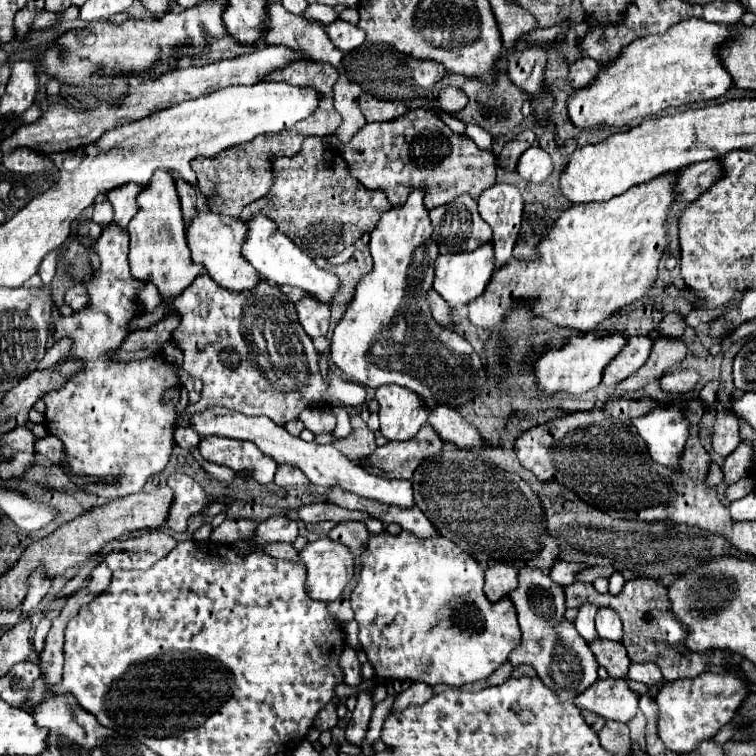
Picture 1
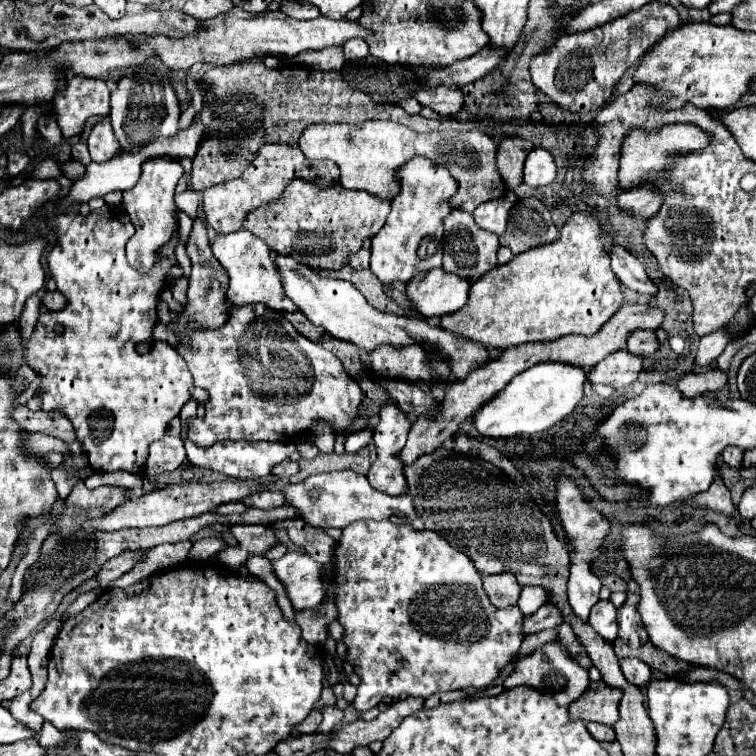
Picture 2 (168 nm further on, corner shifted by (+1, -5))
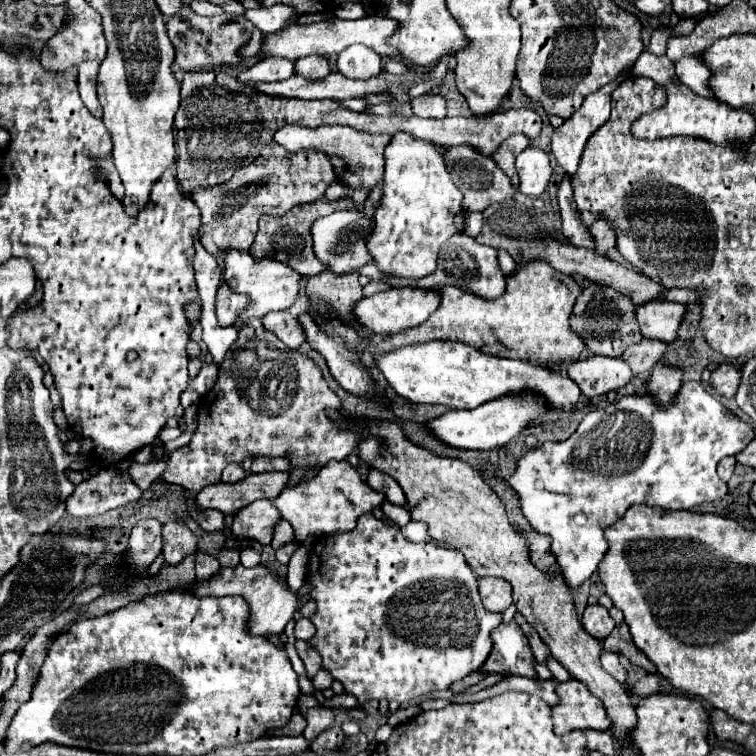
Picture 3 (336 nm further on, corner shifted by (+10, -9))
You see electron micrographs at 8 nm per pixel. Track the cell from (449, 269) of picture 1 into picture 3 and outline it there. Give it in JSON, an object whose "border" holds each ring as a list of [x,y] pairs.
{"border":[[[390,288],[386,292],[378,292],[374,296],[366,296],[360,302],[352,306],[352,316],[354,320],[366,328],[372,334],[398,334],[402,330],[420,326],[422,322],[428,320],[428,316],[438,308],[438,296],[434,290],[424,290],[424,288]]]}

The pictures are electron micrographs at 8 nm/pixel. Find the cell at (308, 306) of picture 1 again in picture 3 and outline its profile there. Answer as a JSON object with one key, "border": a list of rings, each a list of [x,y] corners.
{"border":[[[292,306],[282,312],[270,312],[262,318],[264,328],[274,332],[290,350],[296,350],[304,342],[304,330],[300,328],[300,322],[296,320],[298,312],[300,308]]]}

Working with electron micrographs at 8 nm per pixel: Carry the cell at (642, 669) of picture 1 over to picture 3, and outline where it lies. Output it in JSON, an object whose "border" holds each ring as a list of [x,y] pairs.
{"border":[[[604,650],[604,652],[600,654],[600,664],[602,664],[602,668],[604,668],[610,676],[614,676],[614,680],[618,680],[618,682],[624,682],[624,680],[626,680],[626,670],[622,668],[622,664],[620,664],[620,660],[618,660],[618,654]]]}

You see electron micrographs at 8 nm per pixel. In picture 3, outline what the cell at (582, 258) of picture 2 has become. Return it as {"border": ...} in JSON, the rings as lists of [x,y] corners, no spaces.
{"border":[[[544,260],[522,264],[518,272],[508,278],[508,288],[504,296],[496,300],[480,300],[480,296],[472,296],[470,292],[464,292],[456,286],[436,286],[434,290],[440,294],[438,310],[424,324],[420,324],[420,328],[412,328],[408,332],[384,338],[374,348],[374,358],[378,360],[386,352],[408,344],[430,340],[454,340],[480,348],[484,352],[490,350],[492,354],[504,354],[508,350],[514,358],[536,364],[558,366],[564,362],[574,362],[580,358],[584,344],[570,330],[568,318],[574,300],[580,294],[580,288],[582,286],[576,284],[572,276],[556,272]]]}

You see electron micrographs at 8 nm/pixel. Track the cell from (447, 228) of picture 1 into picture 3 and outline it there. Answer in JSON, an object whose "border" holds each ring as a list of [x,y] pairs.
{"border":[[[466,234],[452,236],[452,240],[448,240],[448,244],[444,244],[444,248],[440,250],[436,270],[430,276],[414,282],[414,286],[418,286],[418,288],[434,288],[440,284],[458,286],[484,300],[494,300],[506,292],[506,276],[502,274],[502,270],[498,266],[498,252],[490,246],[478,244],[474,238],[470,238]]]}

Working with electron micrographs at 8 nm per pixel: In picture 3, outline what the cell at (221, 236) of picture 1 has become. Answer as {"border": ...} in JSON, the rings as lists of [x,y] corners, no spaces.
{"border":[[[228,250],[224,252],[224,282],[238,294],[248,294],[252,298],[252,306],[248,308],[248,312],[244,312],[244,320],[248,318],[262,318],[264,314],[272,312],[272,310],[288,310],[300,292],[300,282],[302,276],[298,272],[294,272],[292,268],[288,268],[286,264],[274,260],[274,258],[262,258],[262,260],[254,260],[252,254],[248,252],[236,252],[236,250]]]}

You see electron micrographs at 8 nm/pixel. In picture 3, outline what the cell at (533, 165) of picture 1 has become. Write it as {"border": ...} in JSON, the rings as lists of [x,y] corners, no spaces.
{"border":[[[528,146],[518,154],[516,170],[520,178],[520,192],[538,198],[546,192],[550,184],[550,176],[552,176],[550,154],[536,146]]]}

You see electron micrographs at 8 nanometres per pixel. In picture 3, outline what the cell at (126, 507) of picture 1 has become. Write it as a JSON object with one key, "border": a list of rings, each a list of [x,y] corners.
{"border":[[[264,472],[248,474],[236,484],[212,484],[196,494],[200,508],[214,508],[224,514],[234,514],[258,498],[274,500],[288,484],[290,472]]]}

